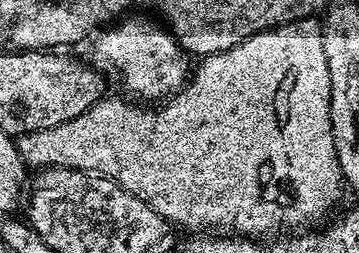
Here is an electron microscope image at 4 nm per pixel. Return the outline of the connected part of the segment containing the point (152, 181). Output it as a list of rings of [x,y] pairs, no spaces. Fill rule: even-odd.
[[[316,16],[304,17],[275,29],[265,29],[261,33],[243,39],[227,51],[212,53],[210,57],[200,58],[192,70],[191,79],[168,98],[160,107],[146,107],[144,104],[132,105],[121,97],[109,97],[95,102],[83,115],[59,123],[59,127],[47,127],[43,131],[22,133],[16,138],[19,155],[30,170],[43,169],[82,169],[84,173],[100,173],[125,188],[136,199],[141,199],[159,216],[165,218],[170,226],[182,225],[185,229],[201,231],[232,231],[237,235],[265,235],[273,233],[282,225],[285,231],[305,231],[322,224],[321,220],[337,205],[343,190],[343,178],[339,159],[333,155],[333,136],[331,135],[331,75],[327,71],[327,55],[323,51],[322,22]]]

